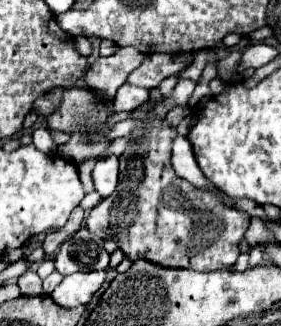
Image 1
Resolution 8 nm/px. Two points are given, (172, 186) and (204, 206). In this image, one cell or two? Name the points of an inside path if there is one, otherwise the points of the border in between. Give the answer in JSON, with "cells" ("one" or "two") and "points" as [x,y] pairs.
{"cells":"one","points":[[185,204]]}

